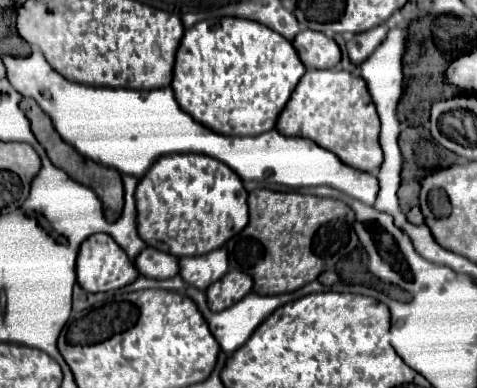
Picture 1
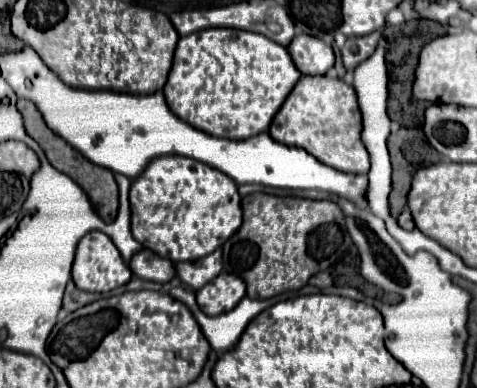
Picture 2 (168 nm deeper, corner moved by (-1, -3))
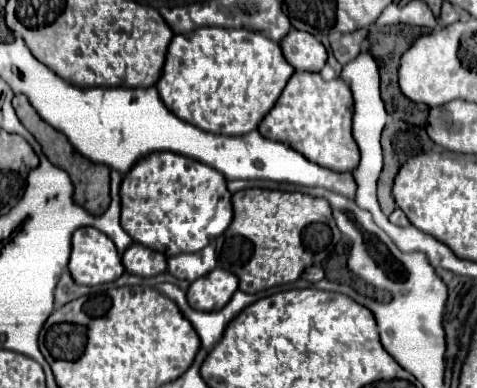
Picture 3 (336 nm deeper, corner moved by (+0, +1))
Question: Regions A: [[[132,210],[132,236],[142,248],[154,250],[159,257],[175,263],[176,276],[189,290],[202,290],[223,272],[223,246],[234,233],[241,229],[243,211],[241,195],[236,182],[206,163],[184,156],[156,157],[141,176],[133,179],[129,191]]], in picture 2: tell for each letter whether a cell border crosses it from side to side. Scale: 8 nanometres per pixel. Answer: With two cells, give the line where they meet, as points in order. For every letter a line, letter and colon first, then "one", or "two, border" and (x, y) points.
A: two, border (222, 248), (216, 248), (195, 260), (182, 260), (175, 264)

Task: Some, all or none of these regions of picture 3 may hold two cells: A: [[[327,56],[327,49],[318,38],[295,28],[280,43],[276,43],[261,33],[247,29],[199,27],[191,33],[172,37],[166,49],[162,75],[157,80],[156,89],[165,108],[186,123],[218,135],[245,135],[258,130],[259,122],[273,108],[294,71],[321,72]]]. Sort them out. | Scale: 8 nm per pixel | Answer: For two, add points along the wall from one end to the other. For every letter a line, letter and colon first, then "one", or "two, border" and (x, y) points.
A: two, border (280, 43), (279, 46), (284, 59), (294, 70)

